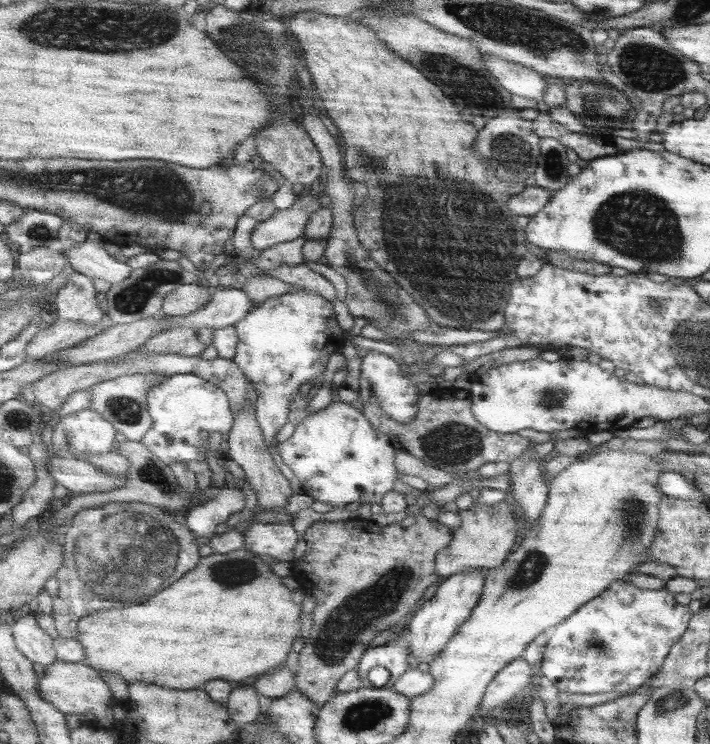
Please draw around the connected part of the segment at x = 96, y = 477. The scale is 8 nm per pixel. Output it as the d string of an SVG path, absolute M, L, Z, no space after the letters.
M53 454L45 468L57 478L57 484L71 492L109 492L125 484L125 478L93 468L89 462L77 458L61 458Z

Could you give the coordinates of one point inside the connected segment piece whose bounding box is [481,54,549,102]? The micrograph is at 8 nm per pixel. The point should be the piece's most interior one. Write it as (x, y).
(518, 79)

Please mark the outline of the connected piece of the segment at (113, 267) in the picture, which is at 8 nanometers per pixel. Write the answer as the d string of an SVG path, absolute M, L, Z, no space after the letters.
M89 232L89 240L75 244L71 248L61 250L69 262L71 268L89 276L89 278L103 278L111 284L123 282L133 274L133 268L129 264L117 262L107 250L105 250L105 236L97 232Z

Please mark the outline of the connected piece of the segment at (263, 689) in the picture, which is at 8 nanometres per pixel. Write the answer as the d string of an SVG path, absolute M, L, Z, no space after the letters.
M279 668L267 676L263 676L261 680L257 680L253 686L259 690L261 694L261 708L263 714L269 712L271 704L289 696L291 692L297 690L297 674L291 672L289 668Z

